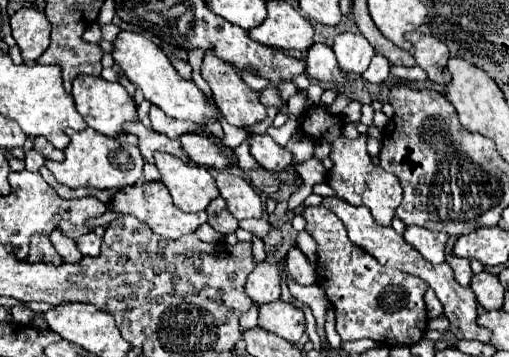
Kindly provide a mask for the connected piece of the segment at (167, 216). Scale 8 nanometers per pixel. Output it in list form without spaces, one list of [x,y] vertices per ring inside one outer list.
[[[159,180],[157,182],[137,182],[133,186],[125,186],[125,188],[117,190],[117,192],[113,192],[111,200],[107,202],[107,210],[113,210],[113,212],[123,214],[123,216],[131,214],[137,220],[145,222],[155,234],[171,238],[171,240],[177,240],[183,234],[195,232],[197,226],[207,222],[207,214],[205,212],[183,212],[183,210],[179,210],[171,202],[171,196],[169,196],[167,188]]]

